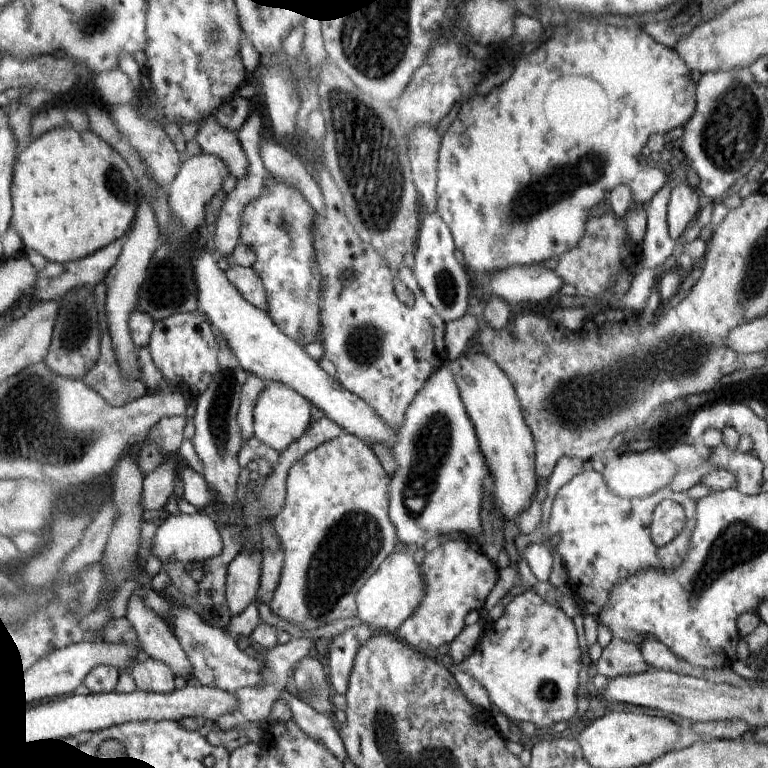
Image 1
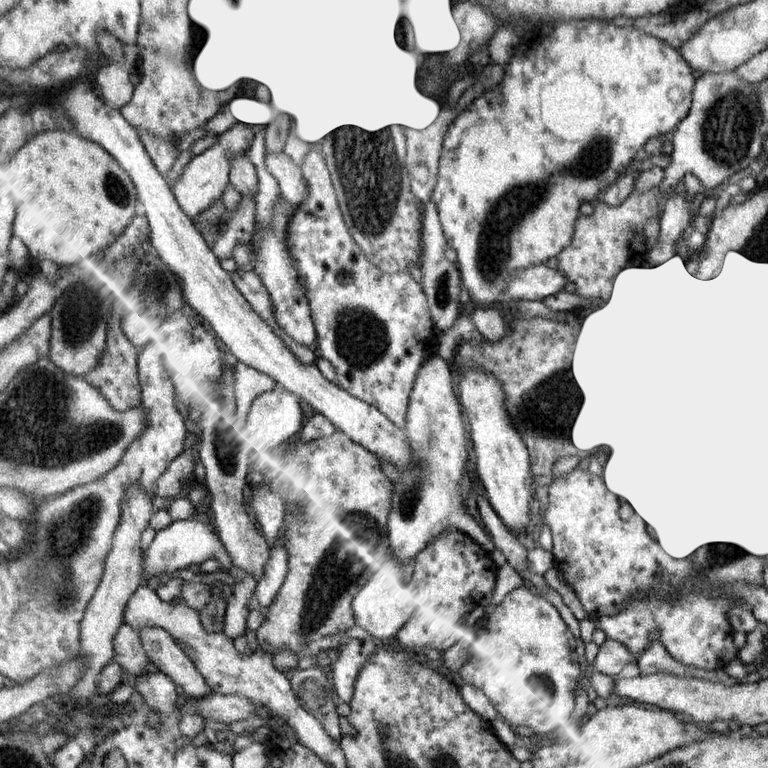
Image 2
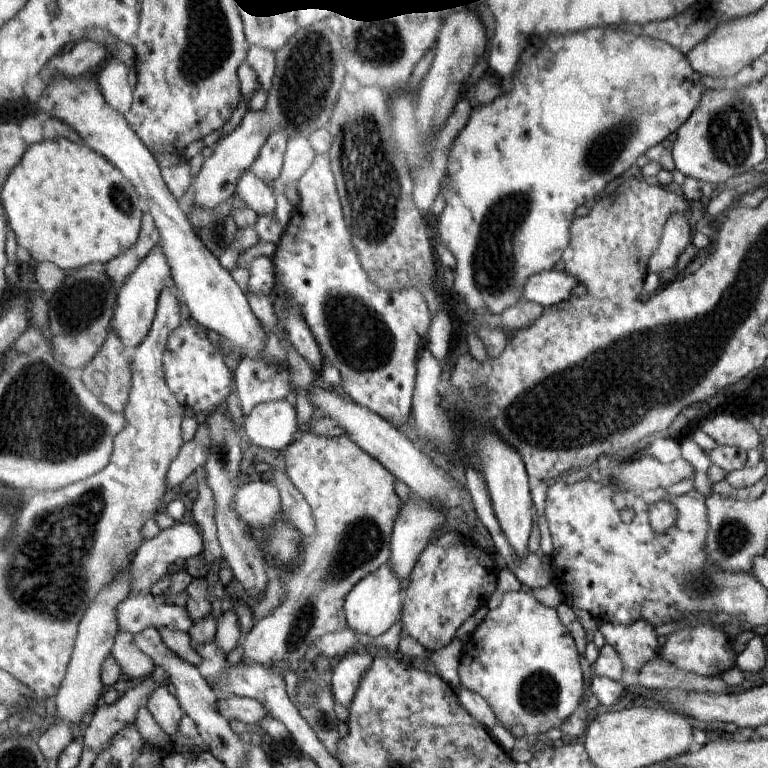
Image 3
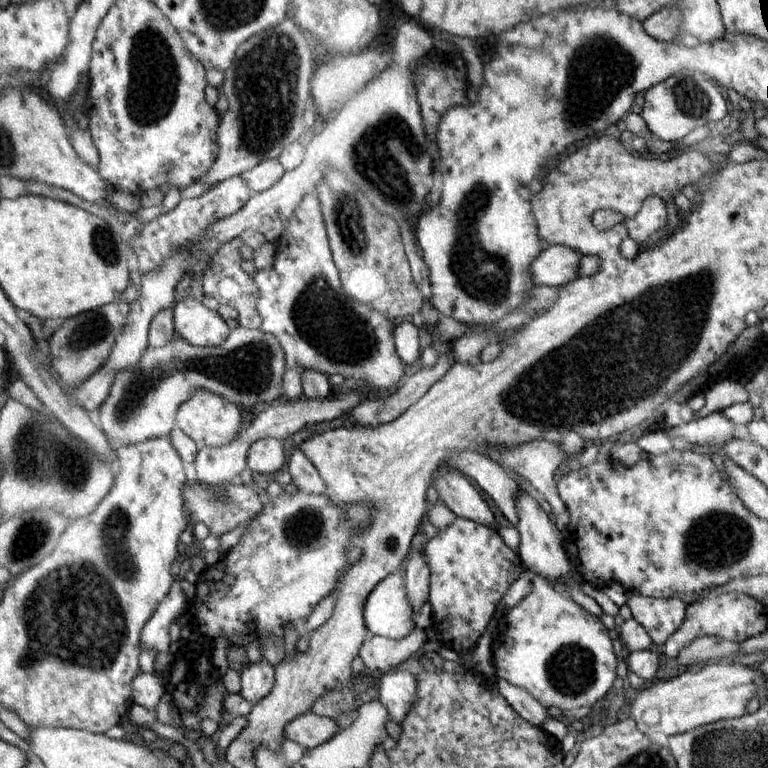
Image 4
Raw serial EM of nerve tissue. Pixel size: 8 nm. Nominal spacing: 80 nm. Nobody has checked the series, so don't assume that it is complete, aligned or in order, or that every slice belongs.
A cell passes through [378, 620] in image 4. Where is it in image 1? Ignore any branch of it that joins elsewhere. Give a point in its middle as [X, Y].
[394, 597]

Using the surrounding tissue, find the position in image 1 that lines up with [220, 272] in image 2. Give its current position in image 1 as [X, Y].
[223, 275]

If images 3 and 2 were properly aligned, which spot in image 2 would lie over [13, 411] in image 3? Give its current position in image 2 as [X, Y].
[16, 414]

